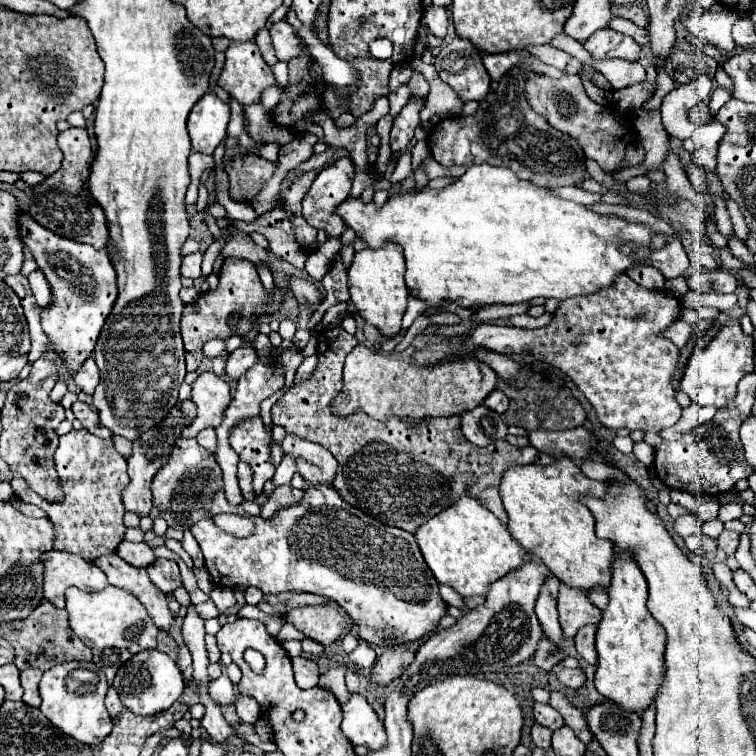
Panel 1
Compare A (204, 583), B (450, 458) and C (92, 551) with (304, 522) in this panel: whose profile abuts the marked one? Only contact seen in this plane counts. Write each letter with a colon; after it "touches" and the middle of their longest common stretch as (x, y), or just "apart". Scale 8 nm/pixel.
A: touches (210, 576)
B: touches (367, 513)
C: apart

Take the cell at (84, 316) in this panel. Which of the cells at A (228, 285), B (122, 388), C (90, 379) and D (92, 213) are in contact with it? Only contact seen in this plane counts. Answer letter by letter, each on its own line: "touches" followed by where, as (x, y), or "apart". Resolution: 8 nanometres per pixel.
A: apart
B: touches (98, 337)
C: touches (83, 364)
D: touches (61, 236)

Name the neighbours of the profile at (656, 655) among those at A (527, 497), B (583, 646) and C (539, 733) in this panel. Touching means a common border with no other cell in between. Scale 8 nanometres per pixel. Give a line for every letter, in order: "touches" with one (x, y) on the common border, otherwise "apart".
A: touches (610, 572)
B: touches (595, 646)
C: apart

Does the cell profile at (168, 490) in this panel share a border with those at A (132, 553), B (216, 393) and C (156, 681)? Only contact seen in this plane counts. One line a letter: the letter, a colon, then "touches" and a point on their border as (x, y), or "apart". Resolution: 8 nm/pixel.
A: apart
B: touches (188, 438)
C: apart

